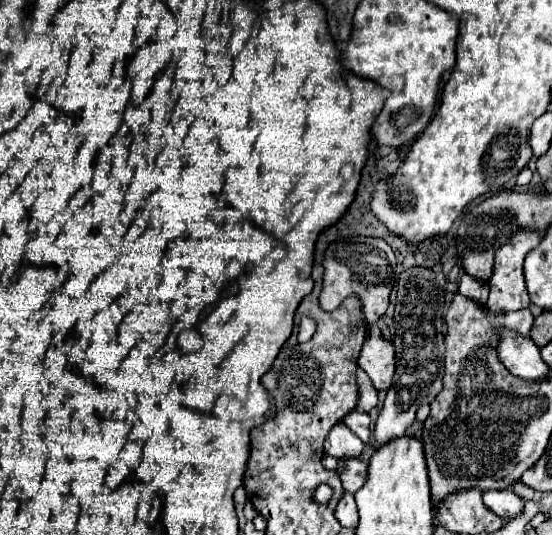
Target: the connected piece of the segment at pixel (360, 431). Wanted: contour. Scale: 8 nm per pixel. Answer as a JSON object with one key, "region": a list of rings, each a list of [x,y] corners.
{"region":[[[352,411],[344,417],[344,423],[348,423],[348,427],[364,441],[368,443],[370,439],[370,417],[366,413],[358,413],[358,411]]]}

